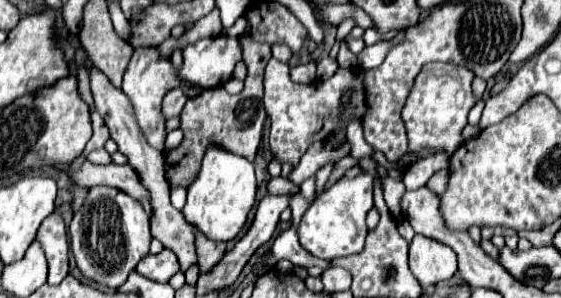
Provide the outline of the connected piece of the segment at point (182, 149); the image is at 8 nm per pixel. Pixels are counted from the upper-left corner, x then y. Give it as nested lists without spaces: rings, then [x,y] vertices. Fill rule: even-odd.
[[[240,36],[242,44],[242,60],[248,66],[248,76],[244,78],[244,90],[238,96],[230,96],[224,88],[210,88],[204,90],[200,96],[194,96],[186,102],[182,114],[180,114],[180,130],[184,132],[184,140],[178,148],[164,152],[164,176],[168,178],[168,186],[176,188],[188,188],[192,180],[196,178],[200,170],[200,162],[204,158],[206,148],[220,146],[226,148],[232,154],[244,156],[246,160],[254,162],[260,140],[262,140],[262,128],[266,120],[266,112],[262,106],[262,94],[264,94],[264,68],[272,56],[268,44],[260,44],[256,40],[248,40],[248,36]]]

